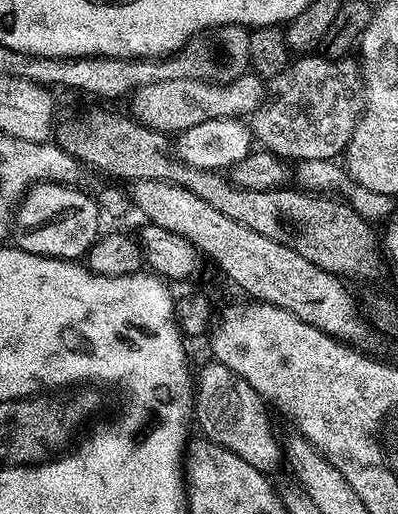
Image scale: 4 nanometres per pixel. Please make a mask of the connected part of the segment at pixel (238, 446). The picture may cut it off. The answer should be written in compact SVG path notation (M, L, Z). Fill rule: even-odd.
M216 361L196 372L195 375L195 423L201 426L200 434L209 442L235 453L235 457L243 457L247 465L255 465L255 469L273 473L283 463L283 443L277 440L273 432L273 423L269 420L270 408L239 373L231 373L227 365Z

